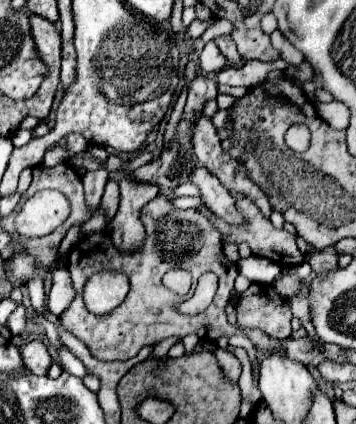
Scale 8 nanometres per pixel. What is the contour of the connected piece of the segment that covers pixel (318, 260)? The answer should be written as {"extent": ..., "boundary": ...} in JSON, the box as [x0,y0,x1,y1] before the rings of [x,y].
{"extent":[297,236,337,276],"boundary":[[[297,236],[297,244],[299,244],[299,248],[307,250],[307,262],[311,264],[311,268],[317,276],[323,276],[325,272],[333,272],[337,268],[337,252],[333,252],[333,248],[313,250],[313,246],[307,240],[303,240],[301,236]]]}

